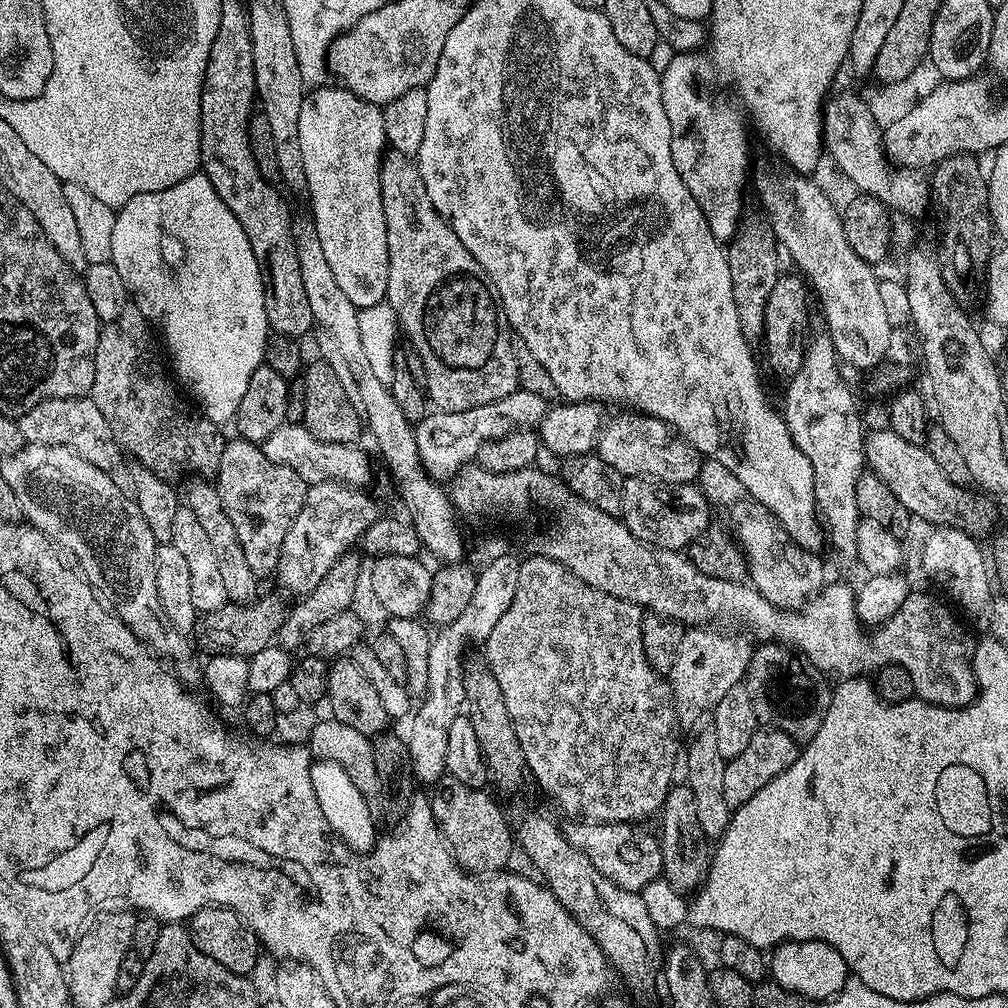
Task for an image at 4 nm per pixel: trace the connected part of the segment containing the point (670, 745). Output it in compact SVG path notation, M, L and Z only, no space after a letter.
M529 555L529 560L526 558L520 560L520 569L518 570L518 590L514 590L514 600L510 602L510 606L506 610L506 614L502 614L502 618L498 618L498 626L494 626L494 630L490 630L486 647L486 659L488 668L494 674L494 678L498 678L498 686L502 686L502 698L506 698L506 710L510 714L510 718L514 722L514 730L518 734L518 742L522 746L522 750L526 754L526 762L528 763L528 771L531 779L540 783L540 788L546 795L552 796L552 800L564 812L569 812L569 817L579 818L581 820L598 820L601 822L640 822L643 816L659 813L664 807L664 799L668 793L668 789L674 783L672 771L675 770L676 764L678 768L678 752L676 756L676 724L678 725L678 717L676 714L676 701L672 699L672 689L669 681L665 679L661 673L655 672L650 666L650 662L646 662L646 652L642 650L642 622L644 621L645 613L637 604L632 604L628 600L622 598L614 598L614 594L606 594L602 590L598 590L594 586L586 586L586 582L582 582L582 578L578 578L574 574L570 574L570 570L566 570L558 562L548 560L545 556Z

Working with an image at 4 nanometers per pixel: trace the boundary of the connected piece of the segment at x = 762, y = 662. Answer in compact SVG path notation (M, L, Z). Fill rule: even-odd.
M764 642L753 647L752 657L742 681L745 690L750 694L750 703L754 706L754 714L761 725L771 726L790 734L798 742L807 742L818 734L818 726L822 726L822 718L832 701L833 689L828 688L825 673L818 672L815 666L793 649L779 642Z

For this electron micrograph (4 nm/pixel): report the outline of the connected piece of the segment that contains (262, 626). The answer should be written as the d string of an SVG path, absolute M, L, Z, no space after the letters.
M261 595L256 603L234 604L229 602L218 606L218 610L199 613L190 633L195 647L199 651L201 648L204 654L249 658L258 654L264 647L271 645L277 639L284 621L286 604L284 608L283 602L278 597L263 596Z

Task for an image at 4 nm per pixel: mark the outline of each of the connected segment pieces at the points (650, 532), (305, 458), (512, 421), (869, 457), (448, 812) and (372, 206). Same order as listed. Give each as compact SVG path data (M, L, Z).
M630 476L622 486L622 498L618 505L624 525L644 544L657 548L684 550L692 541L703 536L710 527L708 499L695 483L662 484L642 476Z
M285 422L266 438L262 445L266 458L270 462L278 462L282 466L290 466L302 478L304 483L311 486L314 484L347 484L349 486L367 485L368 475L372 468L368 465L368 456L356 444L339 444L338 442L322 442L322 438L314 438L310 430L301 424Z
M519 388L505 393L502 399L487 403L486 406L471 407L464 411L431 411L414 428L420 461L433 480L449 481L461 468L475 459L478 450L486 441L497 440L518 428L539 425L547 409L547 401L540 395Z
M884 426L881 432L867 433L864 458L870 471L882 478L894 498L898 498L915 519L917 516L920 520L929 520L932 526L957 528L973 538L987 537L997 527L996 508L988 501L991 499L979 491L967 492L970 491L967 487L950 481L923 443L906 440L891 427Z
M444 774L435 782L431 791L433 791L430 792L432 813L457 864L464 871L473 874L491 874L507 869L509 867L508 859L512 856L512 848L514 849L514 833L510 827L509 817L504 817L503 810L487 796L487 791L466 786L447 774Z
M335 86L336 88L324 87L313 87L305 95L302 110L298 113L298 144L302 146L302 166L306 174L306 197L308 196L309 202L312 203L310 219L318 230L318 238L322 242L322 254L326 258L326 263L330 265L330 270L334 273L336 281L338 281L338 287L346 293L346 298L350 298L350 302L354 302L354 306L361 309L366 306L385 303L388 294L390 254L386 246L386 214L382 214L382 194L380 193L380 161L386 155L388 131L384 125L384 110L381 105L360 100L349 88L343 86Z

